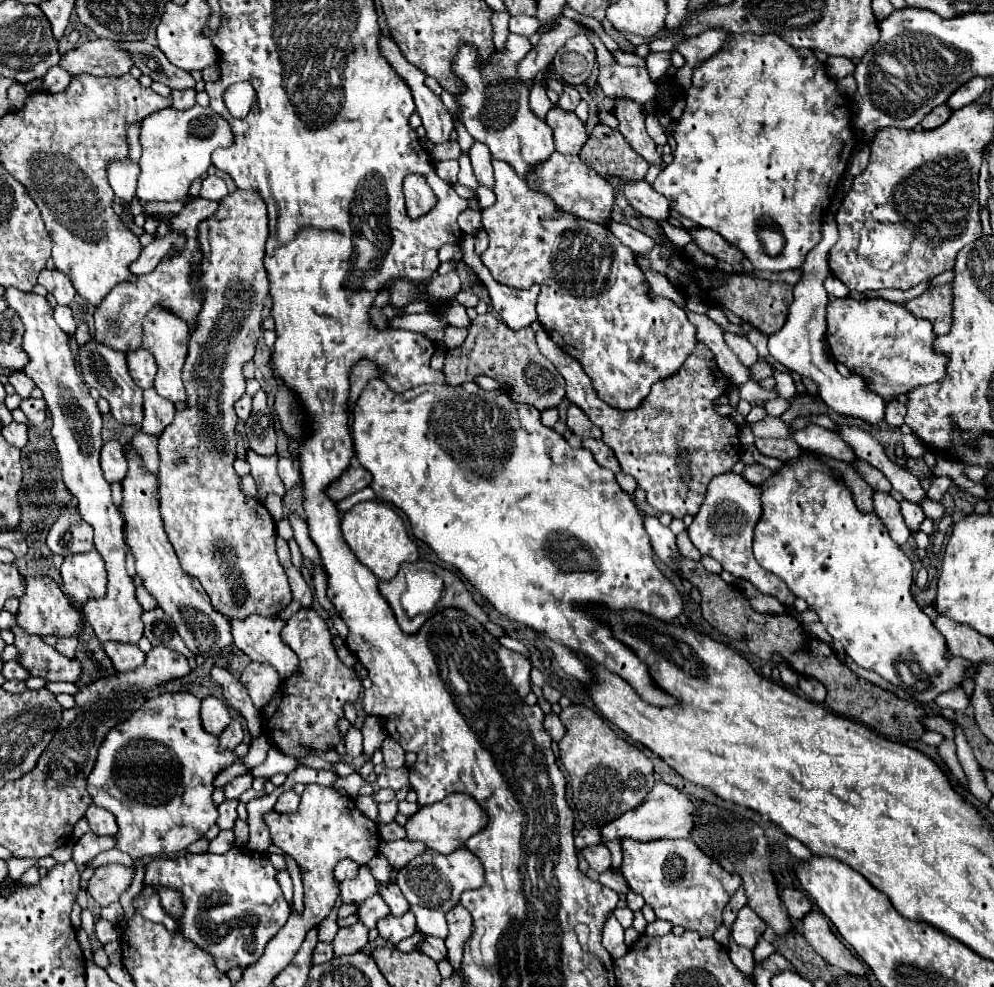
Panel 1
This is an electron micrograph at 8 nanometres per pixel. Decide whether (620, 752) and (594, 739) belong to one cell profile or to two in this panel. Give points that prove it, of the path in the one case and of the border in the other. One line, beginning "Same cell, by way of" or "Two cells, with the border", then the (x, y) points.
Same cell, by way of (607, 745)

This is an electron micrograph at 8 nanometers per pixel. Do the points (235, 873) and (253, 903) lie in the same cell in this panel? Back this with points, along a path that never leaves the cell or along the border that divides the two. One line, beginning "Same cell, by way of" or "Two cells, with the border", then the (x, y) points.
Same cell, by way of (251, 889)

